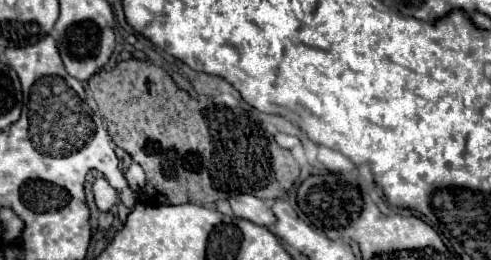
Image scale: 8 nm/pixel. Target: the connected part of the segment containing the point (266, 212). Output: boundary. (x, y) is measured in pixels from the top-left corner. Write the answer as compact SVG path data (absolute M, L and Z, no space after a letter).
M239 193L239 195L229 197L227 201L229 201L229 205L231 205L231 209L237 217L249 219L249 221L253 221L257 225L263 225L263 227L273 225L273 213L263 199L257 199L255 195Z

